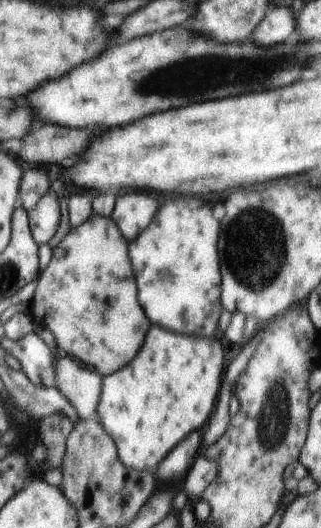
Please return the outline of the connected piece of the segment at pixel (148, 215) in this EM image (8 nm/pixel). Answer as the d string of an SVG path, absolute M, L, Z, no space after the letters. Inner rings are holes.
M130 191L116 201L112 219L126 239L134 239L142 229L146 229L148 221L154 219L156 211L158 201L152 195L144 191Z

